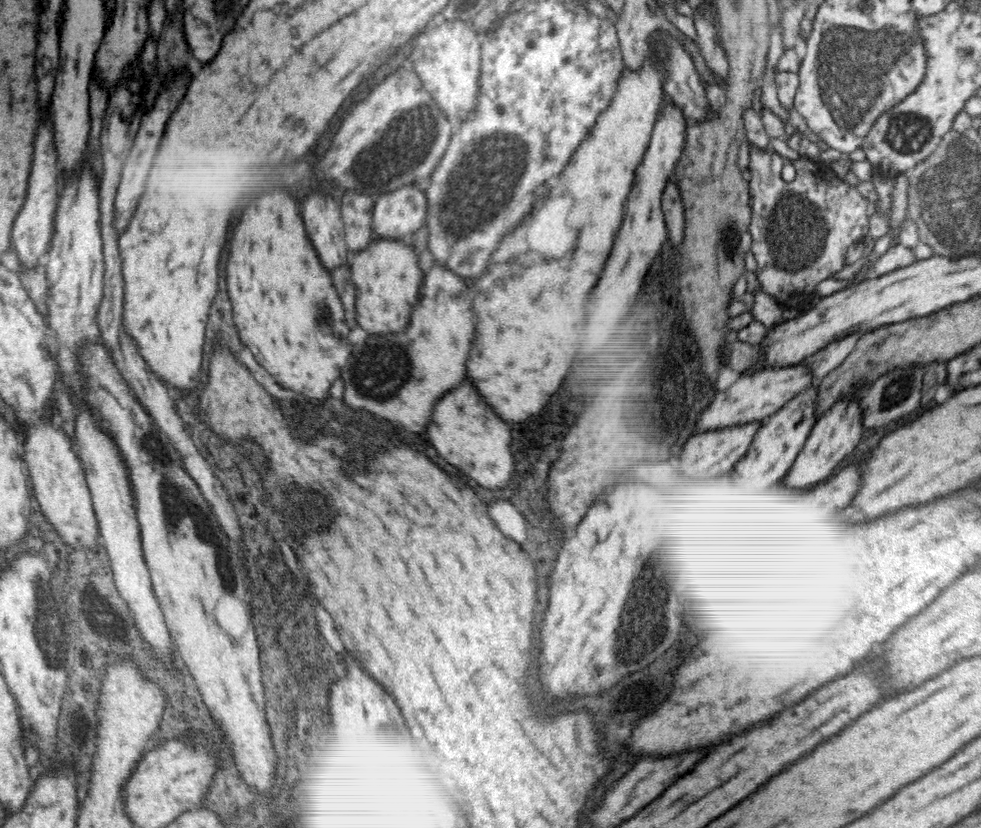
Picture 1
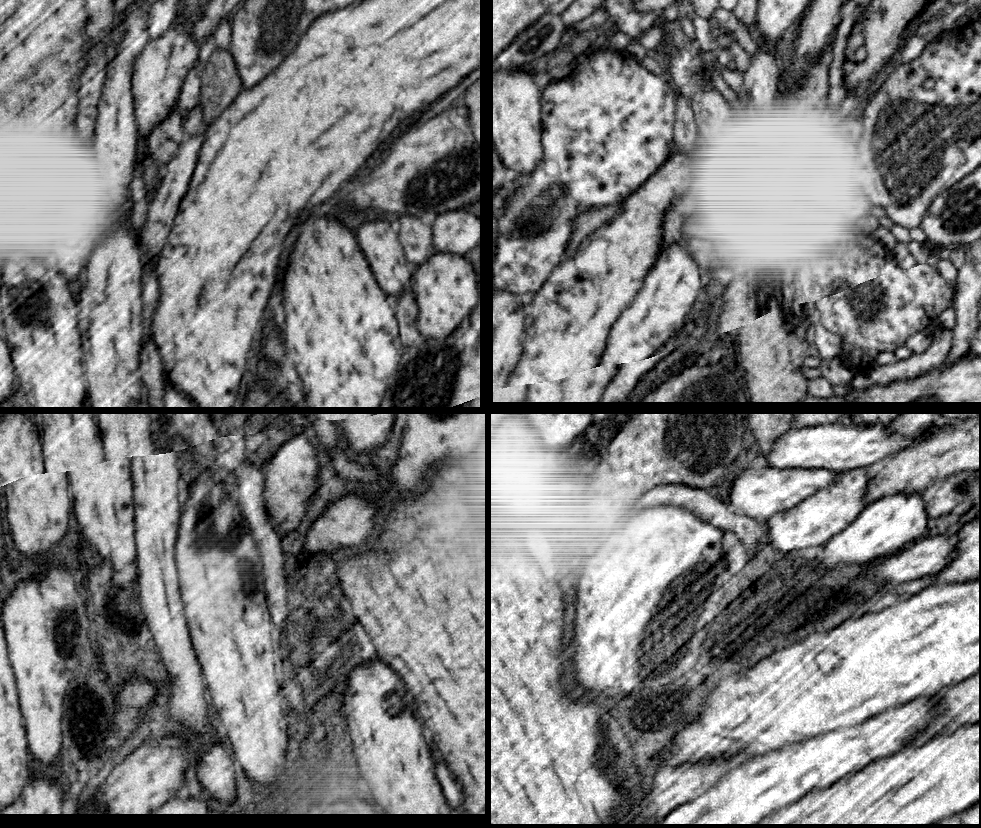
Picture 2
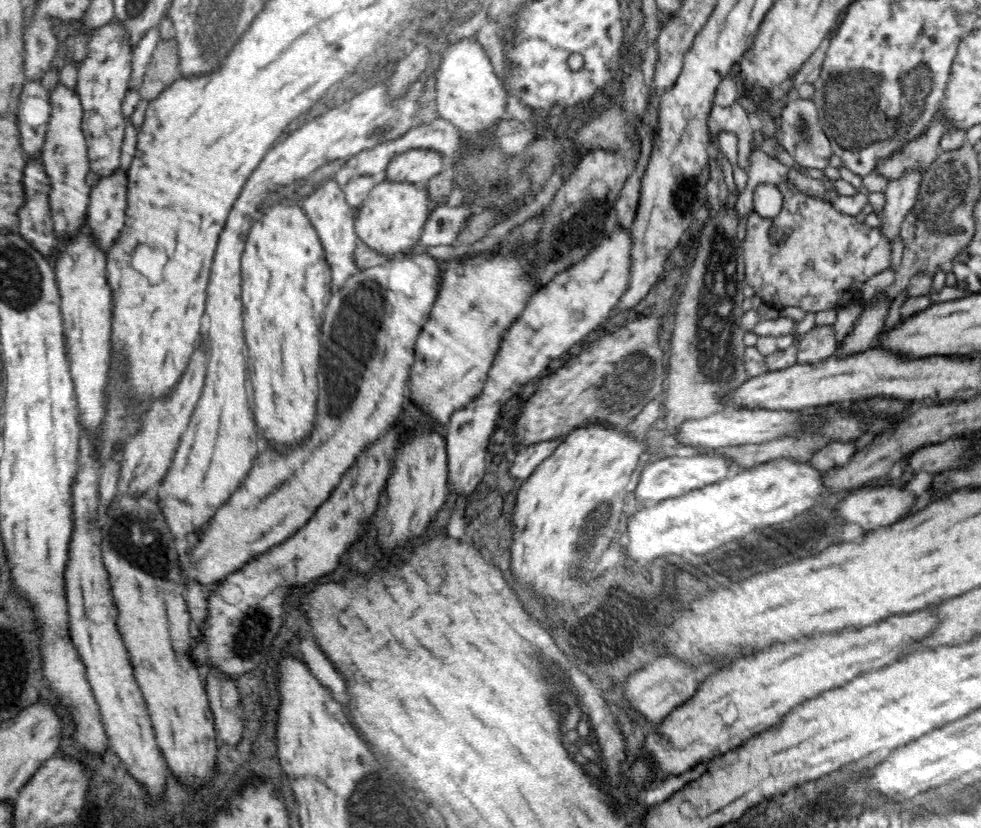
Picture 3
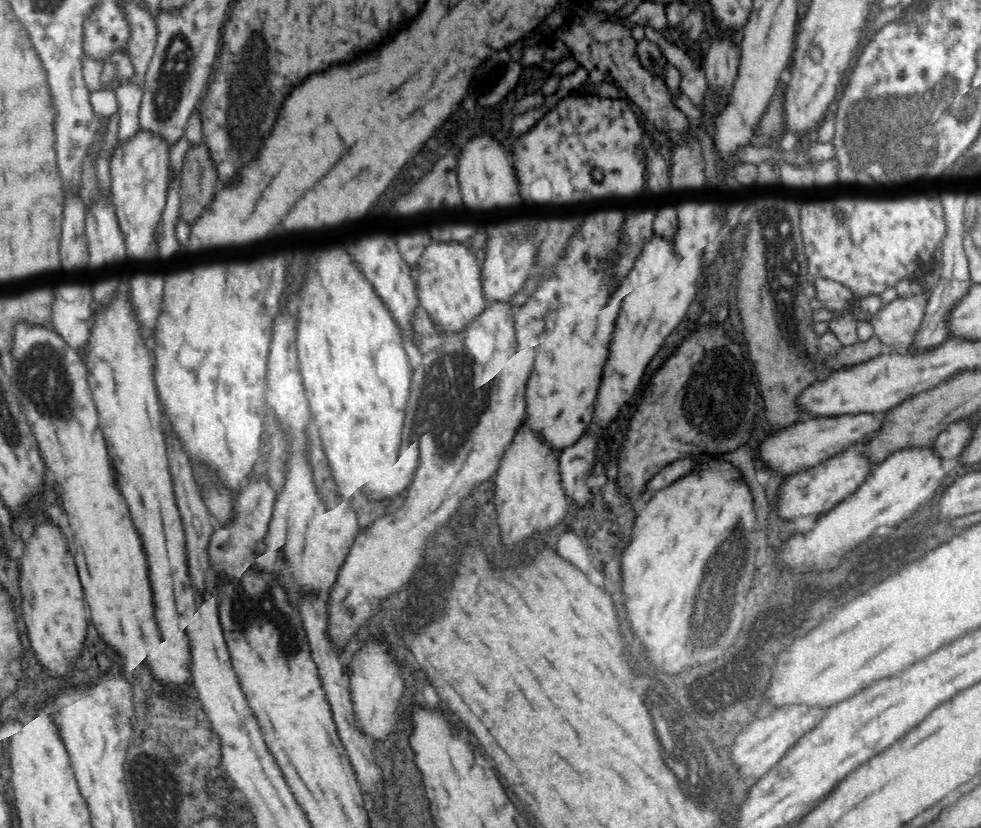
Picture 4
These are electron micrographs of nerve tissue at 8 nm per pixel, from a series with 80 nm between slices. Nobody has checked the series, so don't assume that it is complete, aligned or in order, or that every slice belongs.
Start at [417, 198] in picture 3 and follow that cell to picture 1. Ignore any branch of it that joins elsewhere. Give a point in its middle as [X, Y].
[387, 278]

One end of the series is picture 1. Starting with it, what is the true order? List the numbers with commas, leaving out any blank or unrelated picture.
1, 2, 4, 3

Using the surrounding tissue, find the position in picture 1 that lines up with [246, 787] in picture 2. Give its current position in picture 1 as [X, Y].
[248, 813]

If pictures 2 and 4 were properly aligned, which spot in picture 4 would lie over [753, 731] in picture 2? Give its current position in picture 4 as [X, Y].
[809, 698]

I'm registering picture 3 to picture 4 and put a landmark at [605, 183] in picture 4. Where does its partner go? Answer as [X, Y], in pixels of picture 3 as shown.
[583, 72]

